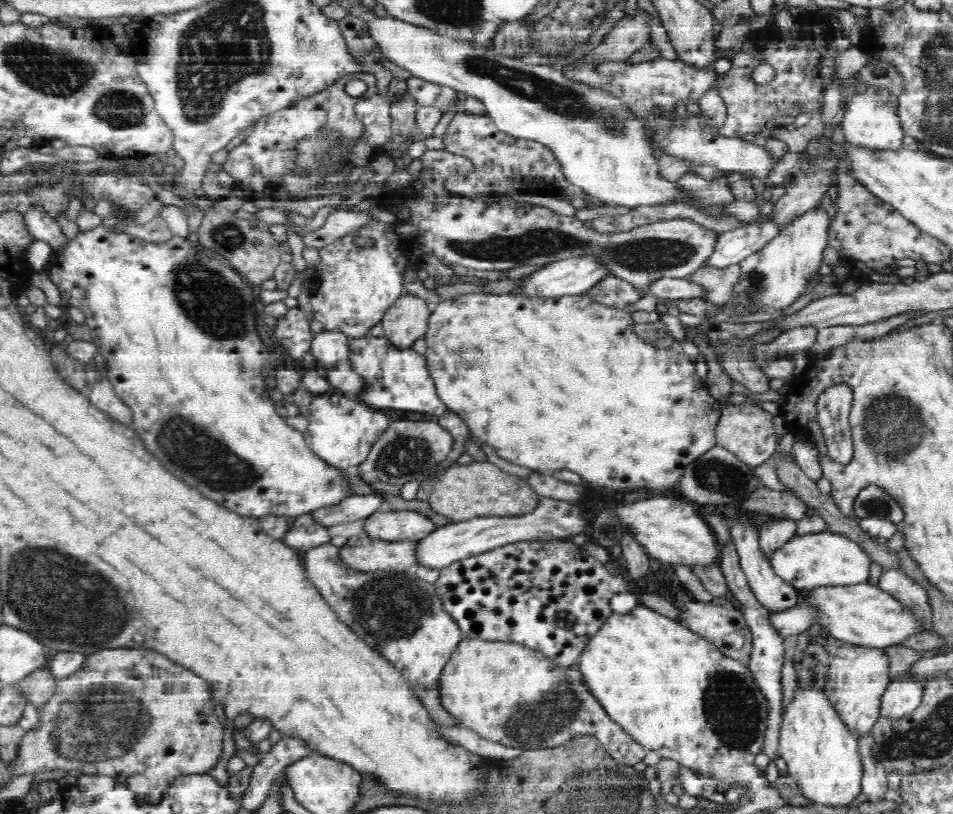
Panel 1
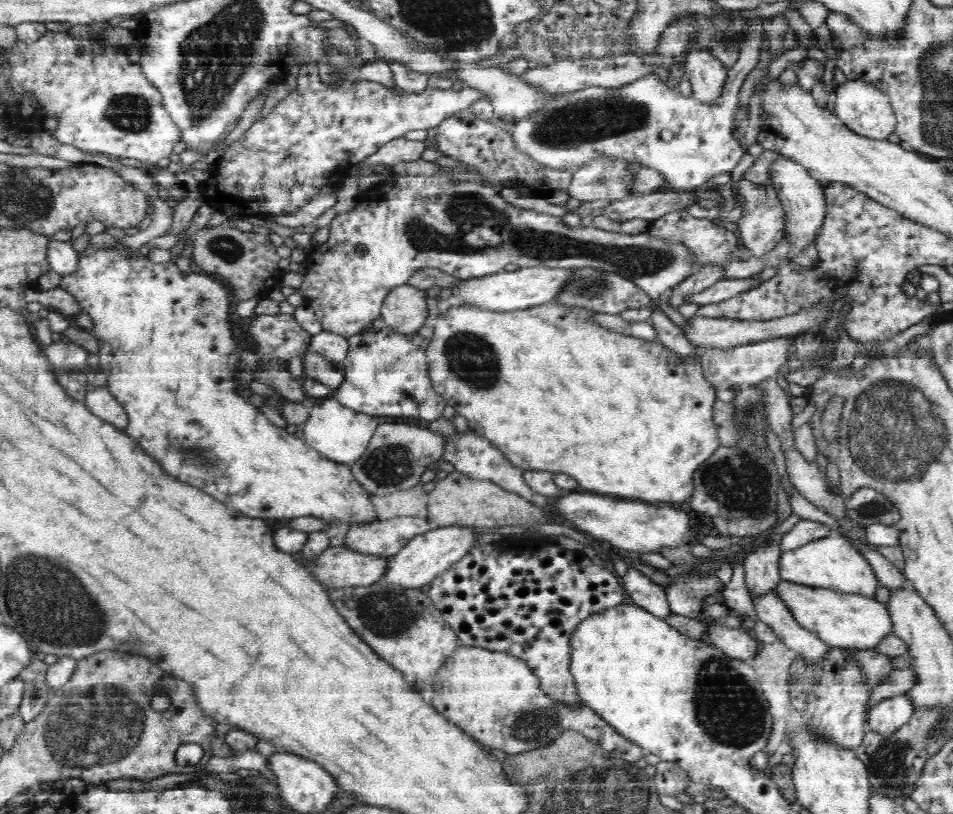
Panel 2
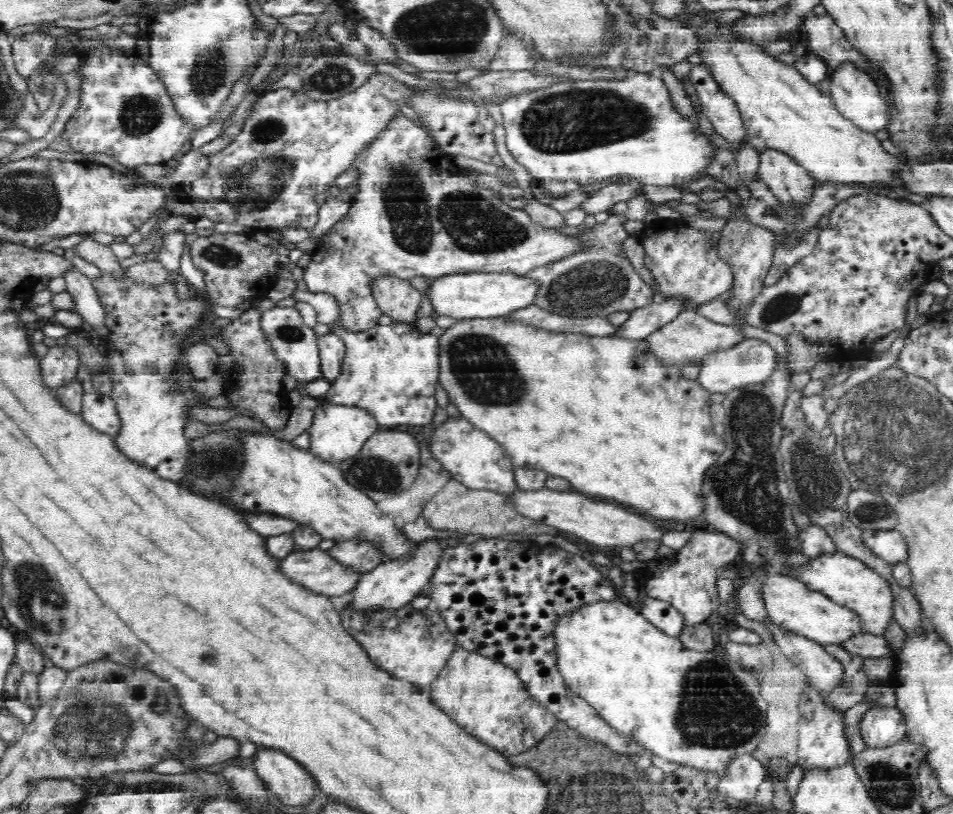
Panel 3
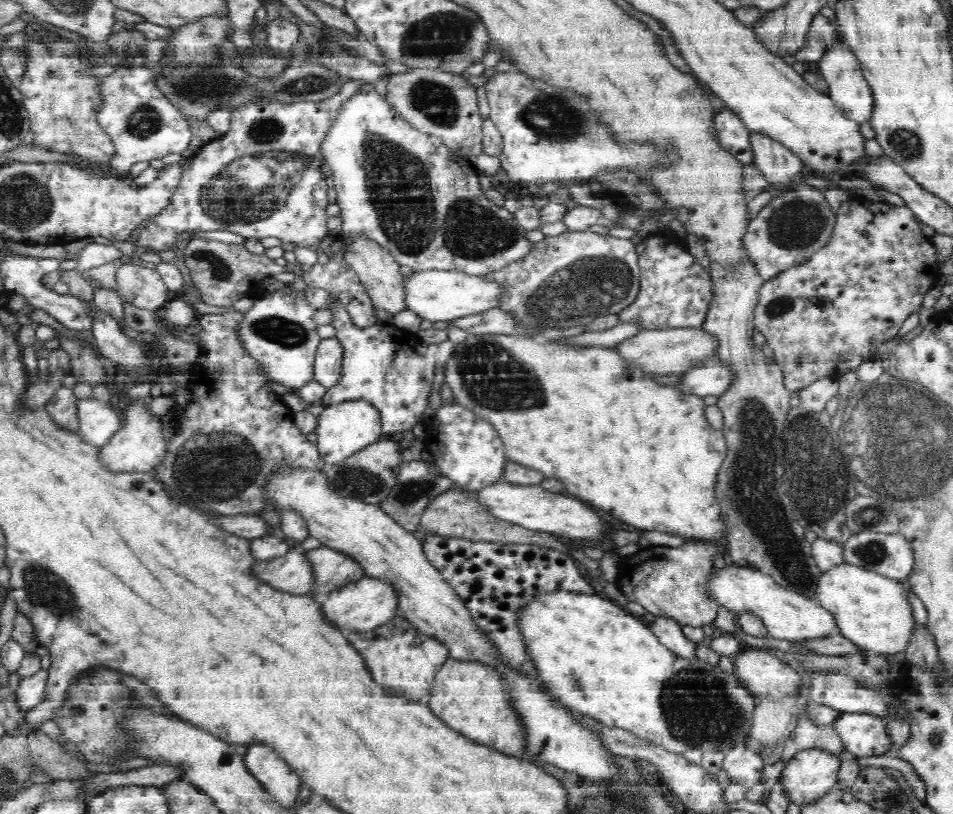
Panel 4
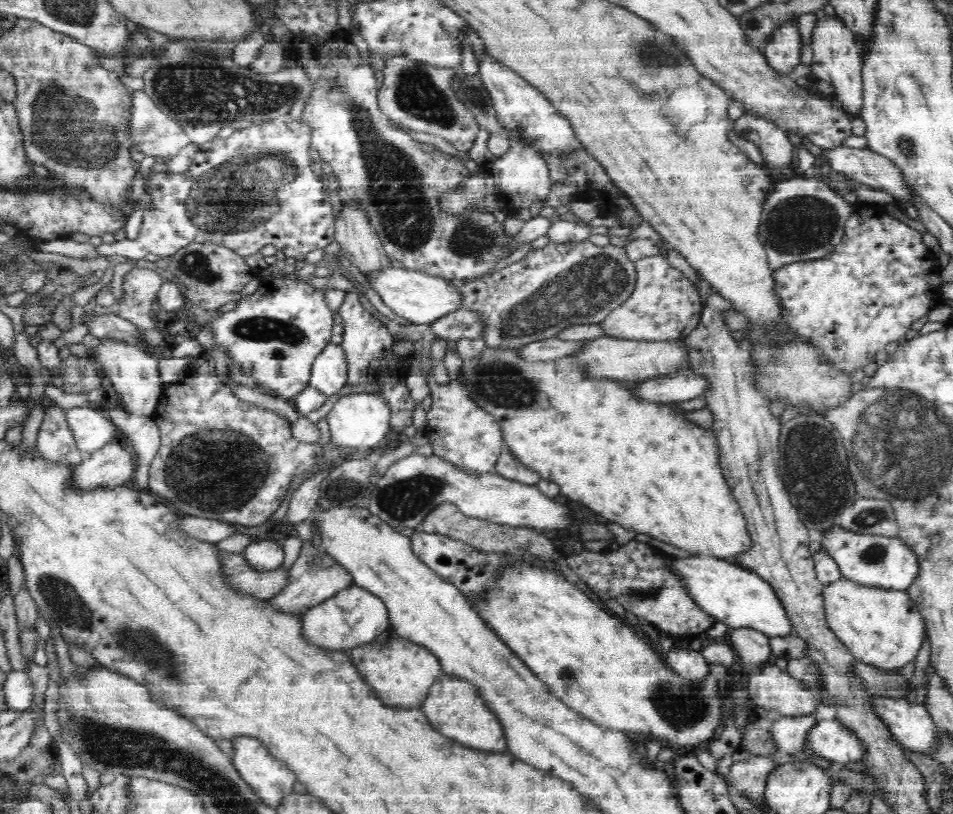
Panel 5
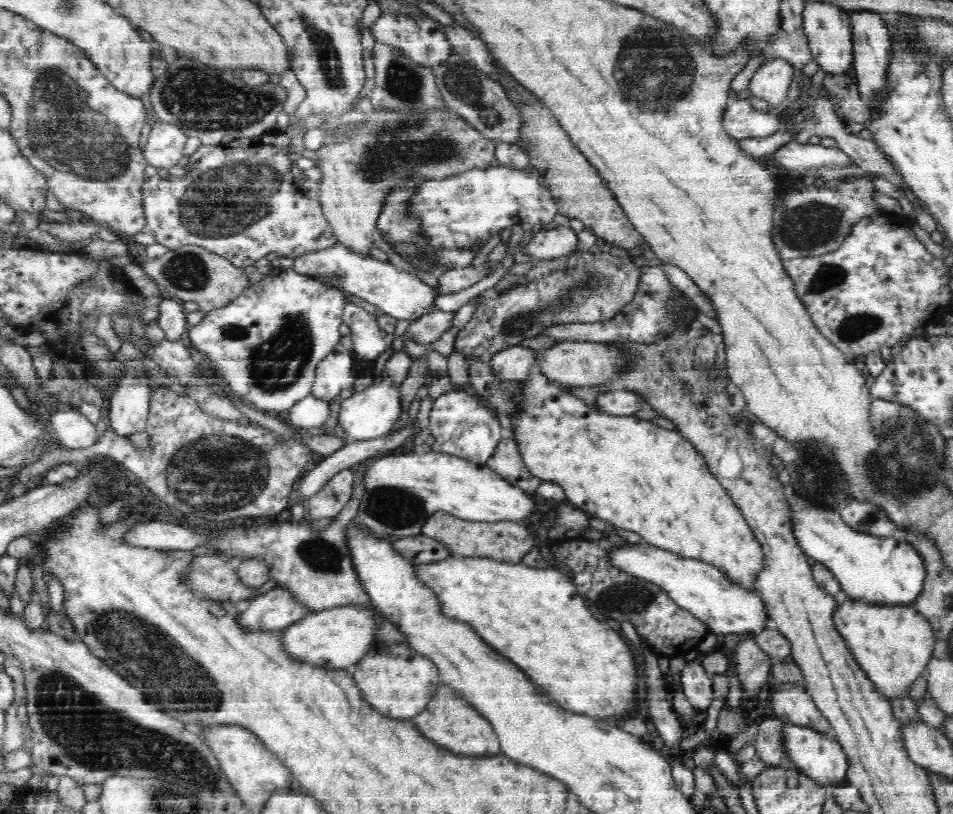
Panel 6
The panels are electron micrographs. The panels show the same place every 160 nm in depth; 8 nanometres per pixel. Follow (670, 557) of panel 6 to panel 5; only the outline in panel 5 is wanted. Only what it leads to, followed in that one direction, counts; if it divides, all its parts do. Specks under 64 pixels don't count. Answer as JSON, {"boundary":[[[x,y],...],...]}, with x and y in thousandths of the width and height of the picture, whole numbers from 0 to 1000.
{"boundary":[[[742,682],[722,683],[712,688],[708,686],[708,688],[710,690],[706,694],[706,700],[718,709],[726,737],[729,737],[730,742],[747,756],[752,764],[759,764],[770,773],[789,770],[807,783],[825,783],[833,776],[829,756],[818,741],[810,717],[797,710],[796,705],[785,701],[769,689],[760,689]]]}

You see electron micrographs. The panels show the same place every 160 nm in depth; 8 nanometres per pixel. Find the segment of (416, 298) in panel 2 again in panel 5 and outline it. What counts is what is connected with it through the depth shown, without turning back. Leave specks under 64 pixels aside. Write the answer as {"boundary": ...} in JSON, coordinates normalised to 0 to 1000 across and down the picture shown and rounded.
{"boundary":[[[359,251],[357,262],[352,265],[350,280],[358,312],[384,342],[395,342],[399,334],[411,329],[399,291],[379,256],[361,256]]]}

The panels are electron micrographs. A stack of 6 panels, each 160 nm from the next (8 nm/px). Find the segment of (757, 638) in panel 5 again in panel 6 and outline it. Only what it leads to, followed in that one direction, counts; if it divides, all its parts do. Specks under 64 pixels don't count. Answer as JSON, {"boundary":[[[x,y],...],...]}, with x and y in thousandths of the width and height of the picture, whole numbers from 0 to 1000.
{"boundary":[[[791,779],[786,785],[781,785],[771,800],[770,826],[775,834],[781,857],[794,857],[797,845],[808,830],[811,814],[809,806],[804,805],[793,790]]]}

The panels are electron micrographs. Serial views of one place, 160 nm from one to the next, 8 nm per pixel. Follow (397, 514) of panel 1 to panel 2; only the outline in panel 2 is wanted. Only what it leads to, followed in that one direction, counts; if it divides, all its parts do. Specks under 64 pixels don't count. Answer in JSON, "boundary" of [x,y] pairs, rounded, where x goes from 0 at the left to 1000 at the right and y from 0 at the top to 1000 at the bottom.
{"boundary":[[[420,633],[368,645],[362,668],[380,679],[413,683],[437,658],[452,651],[446,633]]]}

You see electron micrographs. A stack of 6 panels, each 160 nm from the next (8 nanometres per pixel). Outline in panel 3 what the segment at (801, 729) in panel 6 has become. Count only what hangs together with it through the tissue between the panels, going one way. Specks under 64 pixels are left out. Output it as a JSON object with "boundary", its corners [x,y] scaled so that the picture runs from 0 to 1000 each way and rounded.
{"boundary":[[[919,866],[909,875],[903,900],[910,916],[934,916],[952,902],[952,881],[943,869]]]}

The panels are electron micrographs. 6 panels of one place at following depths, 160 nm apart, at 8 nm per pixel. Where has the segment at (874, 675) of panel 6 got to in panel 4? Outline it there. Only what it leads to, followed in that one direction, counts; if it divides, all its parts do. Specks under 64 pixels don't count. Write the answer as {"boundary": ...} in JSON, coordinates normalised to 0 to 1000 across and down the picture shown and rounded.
{"boundary":[[[884,690],[861,704],[855,727],[857,741],[876,756],[880,779],[909,803],[931,807],[953,796],[960,767],[954,740],[954,717]]]}

